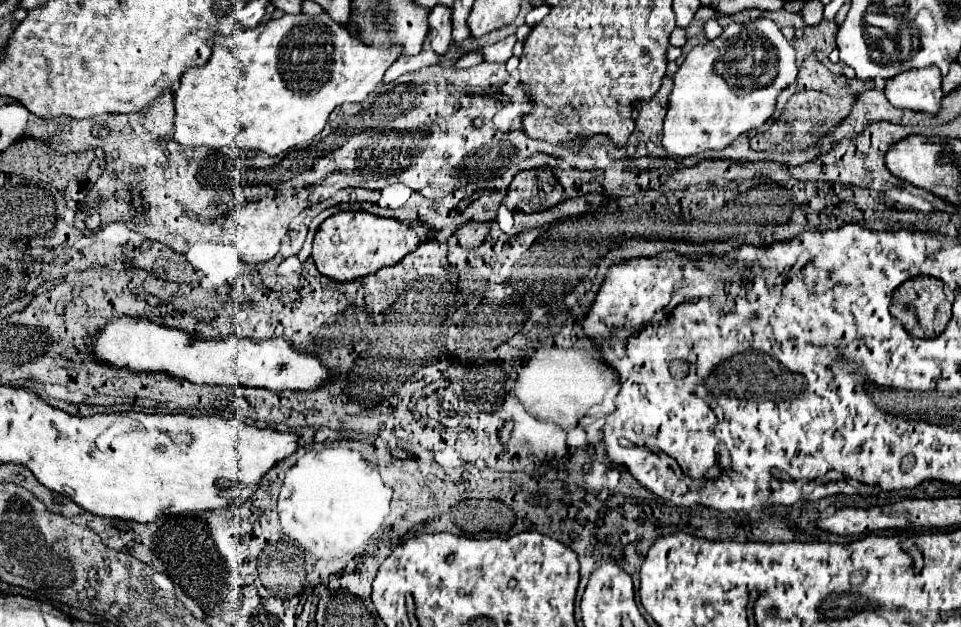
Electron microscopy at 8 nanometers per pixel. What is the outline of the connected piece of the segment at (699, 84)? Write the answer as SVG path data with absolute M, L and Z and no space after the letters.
M770 17L728 25L722 37L694 47L674 75L674 91L664 119L664 149L690 157L728 147L738 135L758 129L774 115L780 91L792 85L796 75L794 47Z

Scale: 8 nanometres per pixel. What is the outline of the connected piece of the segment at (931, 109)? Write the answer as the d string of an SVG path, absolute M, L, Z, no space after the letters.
M938 67L910 69L886 81L884 89L894 107L936 115L942 107L942 75Z

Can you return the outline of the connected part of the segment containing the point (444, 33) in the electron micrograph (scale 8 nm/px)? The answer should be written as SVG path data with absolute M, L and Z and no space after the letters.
M438 5L430 11L430 31L428 31L428 39L430 39L430 47L434 49L434 53L438 55L446 55L450 51L452 45L452 25L450 25L450 9L444 5Z

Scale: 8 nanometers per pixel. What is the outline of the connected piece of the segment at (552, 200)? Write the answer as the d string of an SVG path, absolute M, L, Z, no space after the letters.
M550 169L520 171L508 187L504 205L508 211L536 213L550 209L562 201L562 187Z

